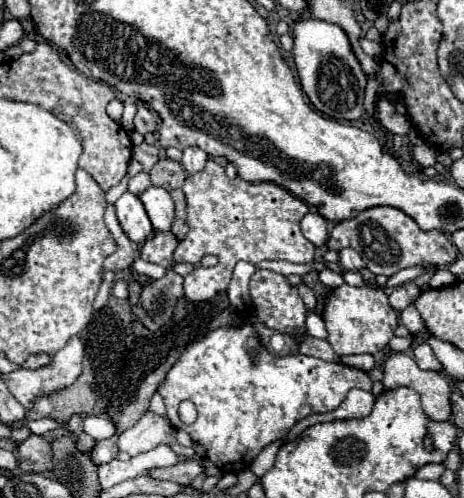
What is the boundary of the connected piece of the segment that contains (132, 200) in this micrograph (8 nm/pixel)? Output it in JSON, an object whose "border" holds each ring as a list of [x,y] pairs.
{"border":[[[129,190],[123,192],[123,196],[119,196],[119,200],[115,202],[115,210],[117,210],[119,224],[123,232],[131,238],[131,242],[141,244],[147,238],[151,238],[153,234],[151,220],[147,218],[143,202],[135,194],[131,194]]]}

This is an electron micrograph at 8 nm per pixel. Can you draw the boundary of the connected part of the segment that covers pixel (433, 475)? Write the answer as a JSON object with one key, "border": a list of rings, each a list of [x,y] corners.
{"border":[[[427,464],[427,466],[423,466],[423,468],[419,468],[417,472],[415,472],[415,476],[417,478],[423,478],[423,480],[437,480],[441,474],[443,474],[443,466],[441,464]]]}

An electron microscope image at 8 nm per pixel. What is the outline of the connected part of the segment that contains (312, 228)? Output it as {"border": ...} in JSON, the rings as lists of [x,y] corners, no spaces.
{"border":[[[309,212],[309,214],[303,218],[303,222],[301,222],[303,236],[305,236],[311,244],[315,244],[317,248],[325,246],[325,244],[327,244],[327,238],[329,238],[329,234],[327,234],[327,224],[325,224],[325,222],[327,222],[327,220],[325,220],[323,216],[319,216],[317,212]]]}

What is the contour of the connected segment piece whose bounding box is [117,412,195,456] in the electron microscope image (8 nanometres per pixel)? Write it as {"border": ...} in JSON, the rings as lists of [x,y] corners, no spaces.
{"border":[[[145,412],[133,428],[119,434],[117,444],[119,444],[119,450],[127,452],[129,456],[137,456],[159,444],[171,446],[181,456],[193,456],[195,450],[179,446],[175,442],[175,438],[171,436],[171,430],[173,430],[173,426],[169,424],[167,418],[161,418],[153,412]]]}

